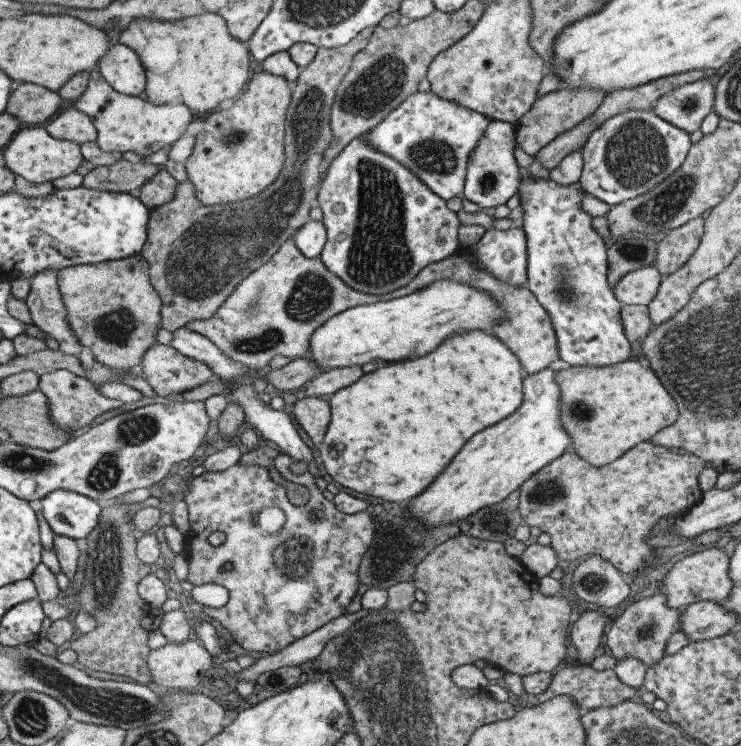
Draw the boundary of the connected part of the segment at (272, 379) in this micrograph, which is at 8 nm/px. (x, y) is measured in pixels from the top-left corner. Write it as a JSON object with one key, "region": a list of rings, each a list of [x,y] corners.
{"region":[[[310,356],[293,359],[279,369],[267,369],[260,375],[268,379],[268,383],[277,390],[295,391],[300,386],[314,378],[322,369],[315,367],[309,360]]]}

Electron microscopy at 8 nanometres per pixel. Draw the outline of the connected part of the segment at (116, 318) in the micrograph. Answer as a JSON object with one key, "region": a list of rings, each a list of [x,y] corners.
{"region":[[[133,255],[92,265],[75,265],[55,272],[56,283],[62,298],[68,325],[81,346],[92,352],[95,364],[105,365],[116,371],[137,370],[140,358],[146,348],[155,340],[156,330],[161,327],[161,301],[151,286],[147,261],[140,255]]]}

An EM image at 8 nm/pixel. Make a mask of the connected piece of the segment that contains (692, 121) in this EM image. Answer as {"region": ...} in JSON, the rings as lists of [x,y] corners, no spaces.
{"region":[[[701,79],[661,95],[652,112],[689,135],[699,130],[703,118],[712,111],[714,98],[714,86]]]}

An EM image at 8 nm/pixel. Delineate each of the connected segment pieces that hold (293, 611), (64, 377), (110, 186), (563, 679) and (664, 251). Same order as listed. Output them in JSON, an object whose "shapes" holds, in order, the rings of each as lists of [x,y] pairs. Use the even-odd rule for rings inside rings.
{"shapes":[[[[283,453],[277,454],[277,456],[274,456],[274,459],[272,460],[275,468],[275,472],[273,472],[273,474],[275,474],[275,476],[281,476],[281,478],[287,482],[302,484],[305,486],[305,488],[307,488],[309,498],[302,506],[291,505],[287,501],[287,497],[285,497],[285,489],[281,484],[277,484],[277,482],[271,478],[271,474],[269,474],[267,467],[264,465],[258,466],[255,464],[245,464],[239,462],[232,464],[225,470],[219,472],[205,471],[199,476],[189,479],[188,485],[186,486],[186,491],[182,496],[182,500],[186,502],[189,523],[183,548],[184,557],[188,566],[186,580],[189,582],[189,584],[191,584],[192,587],[200,584],[213,583],[220,584],[223,586],[223,588],[225,588],[225,590],[228,590],[228,602],[222,607],[204,607],[202,609],[207,616],[210,616],[213,618],[213,620],[217,620],[217,622],[219,622],[219,624],[221,624],[225,630],[228,630],[233,642],[238,648],[241,648],[247,652],[262,652],[263,654],[276,653],[282,648],[285,648],[288,644],[291,644],[293,641],[299,640],[301,637],[311,634],[313,631],[321,628],[321,626],[327,624],[327,621],[330,621],[331,619],[337,618],[339,615],[341,615],[343,609],[345,606],[347,606],[347,604],[349,604],[349,600],[353,598],[353,595],[357,590],[357,586],[359,584],[356,570],[358,569],[358,564],[361,560],[361,557],[364,555],[365,548],[367,548],[367,546],[369,546],[369,542],[371,542],[371,536],[373,536],[373,522],[371,522],[371,518],[369,518],[369,514],[367,514],[367,512],[359,511],[350,515],[339,512],[339,510],[335,508],[335,505],[331,501],[326,500],[321,495],[321,491],[317,489],[317,486],[314,483],[313,475],[311,475],[308,471],[304,471],[302,474],[294,474],[291,472],[291,470],[289,470],[289,464],[291,464],[291,462],[292,460],[290,459],[289,455]],[[267,507],[279,508],[285,517],[285,522],[283,522],[282,527],[270,535],[259,530],[257,525],[254,523],[253,516],[251,515],[255,508]],[[311,509],[321,509],[321,512],[323,512],[323,518],[318,521],[309,522],[309,520],[307,520],[307,512],[309,512]],[[211,532],[223,532],[223,534],[225,534],[225,540],[223,540],[223,543],[218,546],[209,545],[207,536],[209,536]]],[[[57,369],[40,375],[37,390],[47,399],[47,414],[50,415],[53,426],[64,433],[69,433],[70,437],[71,432],[89,424],[95,416],[123,406],[122,402],[103,396],[85,377],[75,376],[71,371],[65,369]]],[[[121,158],[113,164],[94,167],[82,177],[81,186],[93,190],[128,193],[151,179],[161,168],[163,166],[130,163]]],[[[569,665],[557,669],[551,676],[549,684],[545,691],[537,693],[535,698],[542,703],[553,697],[563,695],[569,697],[576,705],[580,706],[580,710],[590,711],[599,707],[610,707],[619,702],[629,699],[637,699],[640,692],[634,688],[625,686],[617,680],[612,670],[597,671],[592,669],[590,665]]],[[[697,217],[670,230],[656,248],[654,266],[661,276],[677,270],[693,254],[699,244],[704,220]]]]}

